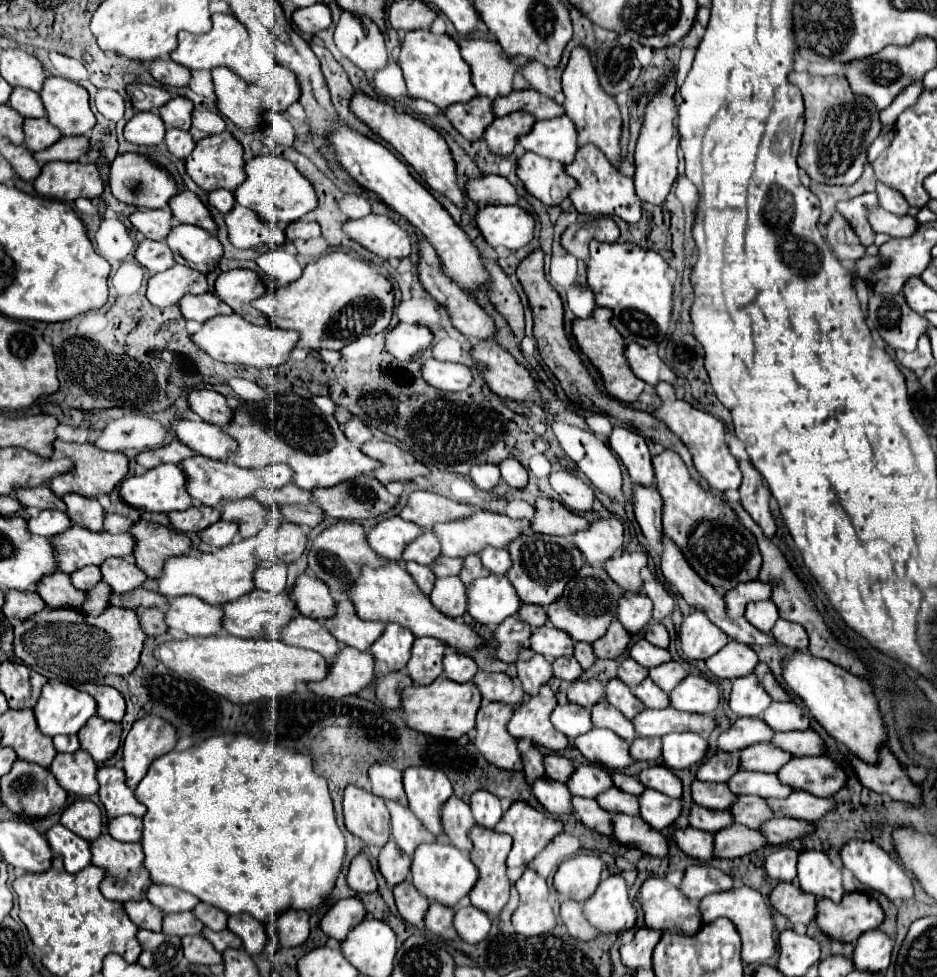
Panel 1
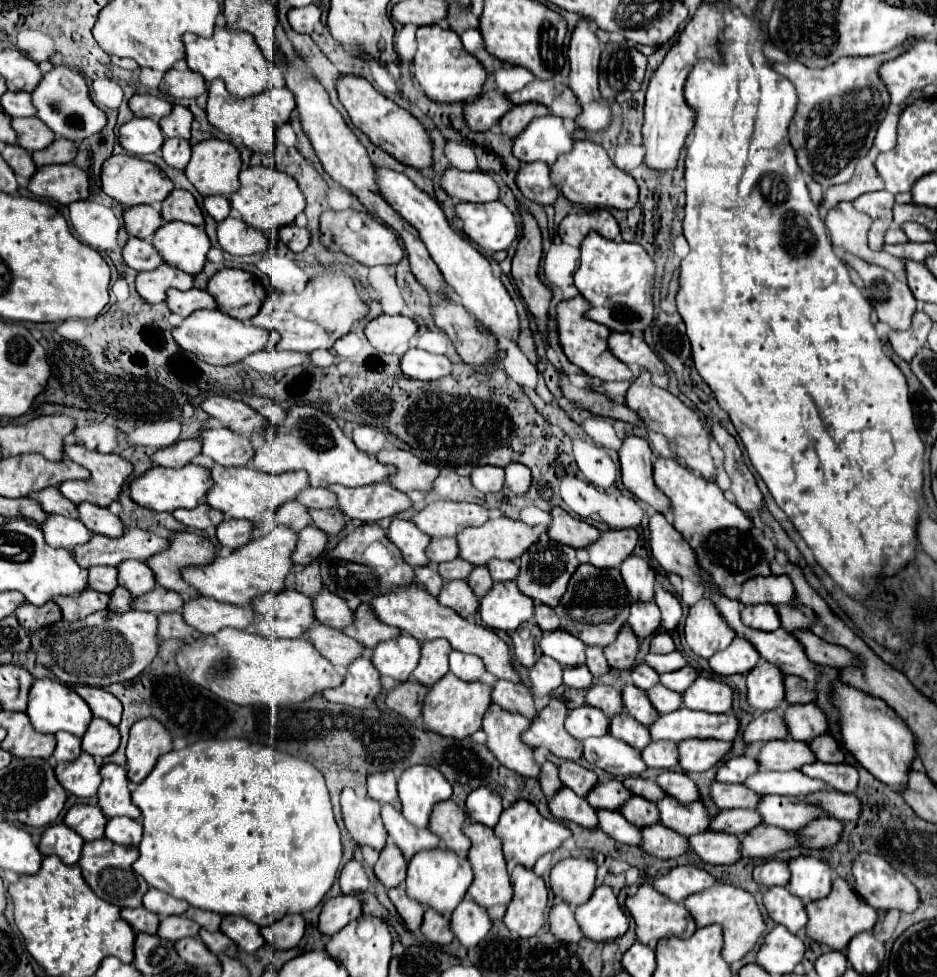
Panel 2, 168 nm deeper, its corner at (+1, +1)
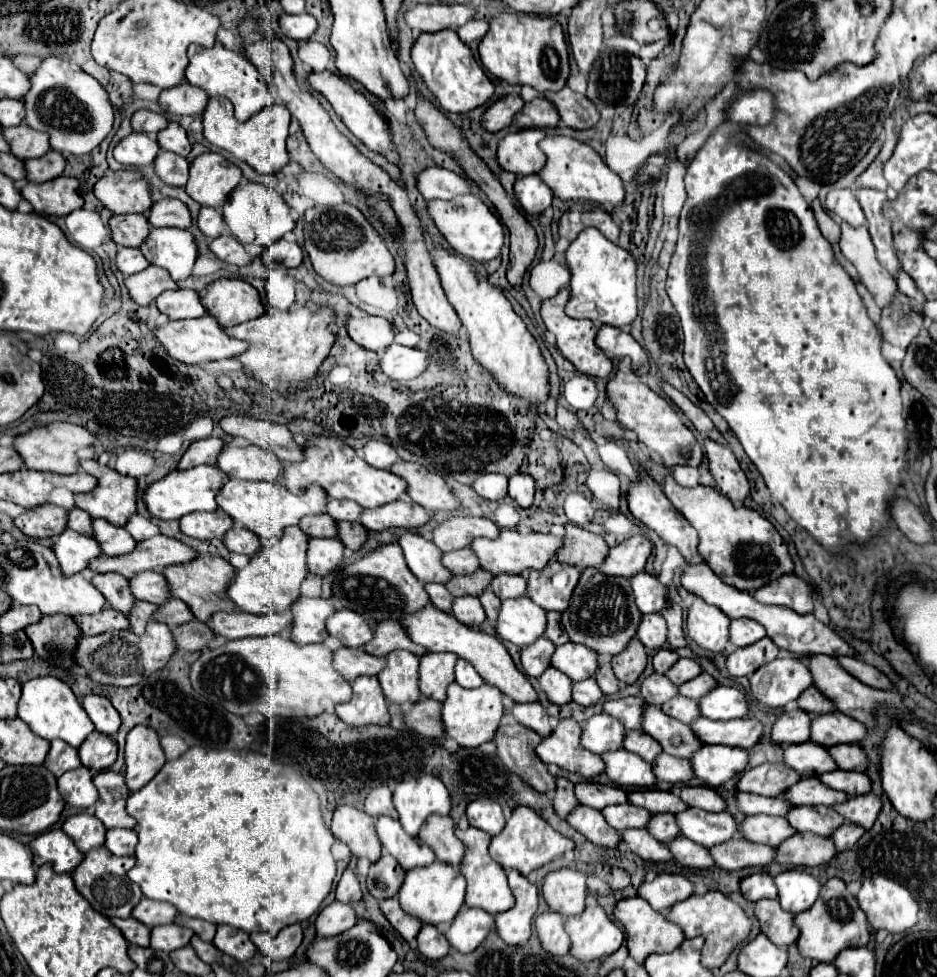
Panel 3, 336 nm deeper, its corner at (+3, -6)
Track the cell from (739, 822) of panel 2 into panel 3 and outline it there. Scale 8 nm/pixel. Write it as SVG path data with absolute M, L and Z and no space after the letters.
M765 814L747 816L745 822L739 826L739 834L743 838L757 844L769 844L773 848L777 848L787 838L791 838L795 832L797 830L793 830L785 818L765 816Z

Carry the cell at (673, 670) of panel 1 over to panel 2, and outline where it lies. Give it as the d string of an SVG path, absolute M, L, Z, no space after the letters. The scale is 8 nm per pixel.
M685 665L685 667L677 669L677 671L661 673L661 675L659 675L659 681L661 681L661 685L665 685L667 689L677 691L677 693L683 693L683 691L695 681L695 677L697 677L697 671L695 671L693 667L689 667L689 665Z

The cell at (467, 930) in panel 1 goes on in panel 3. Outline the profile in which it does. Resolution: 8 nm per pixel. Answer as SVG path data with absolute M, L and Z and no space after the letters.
M463 906L461 914L453 920L451 928L445 932L445 938L459 952L473 952L489 934L493 916L481 908Z

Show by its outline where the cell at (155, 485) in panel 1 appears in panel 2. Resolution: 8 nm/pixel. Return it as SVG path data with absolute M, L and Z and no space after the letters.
M183 465L177 469L165 469L165 467L151 467L141 477L133 479L129 485L131 499L139 503L141 507L153 509L153 511L175 511L179 507L193 509L199 505L199 499L207 493L211 487L211 475L205 467L199 465Z

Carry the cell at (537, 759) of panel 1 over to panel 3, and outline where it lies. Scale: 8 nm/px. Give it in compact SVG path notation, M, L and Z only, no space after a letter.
M557 778L557 790L553 796L553 806L557 810L557 814L561 818L567 818L569 812L573 812L581 802L577 800L575 792L573 792L573 782L567 778Z

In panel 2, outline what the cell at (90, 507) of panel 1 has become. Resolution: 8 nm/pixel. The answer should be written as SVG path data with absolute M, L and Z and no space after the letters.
M79 503L77 511L79 511L79 519L83 521L83 525L89 531L101 533L105 537L123 535L121 519L117 515L113 515L109 509L99 507L99 505L91 505L91 503Z

